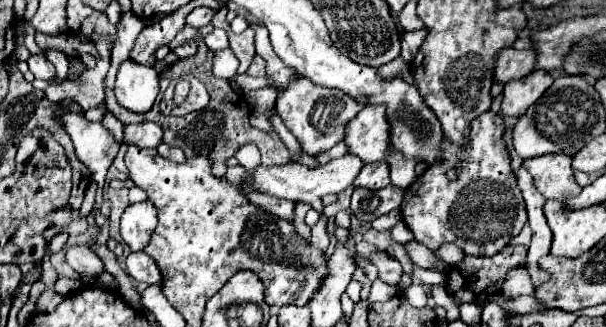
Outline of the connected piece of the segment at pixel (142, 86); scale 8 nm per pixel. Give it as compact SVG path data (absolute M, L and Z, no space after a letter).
M126 59L116 77L114 95L120 107L132 113L148 113L158 95L158 75L152 67L144 67Z

